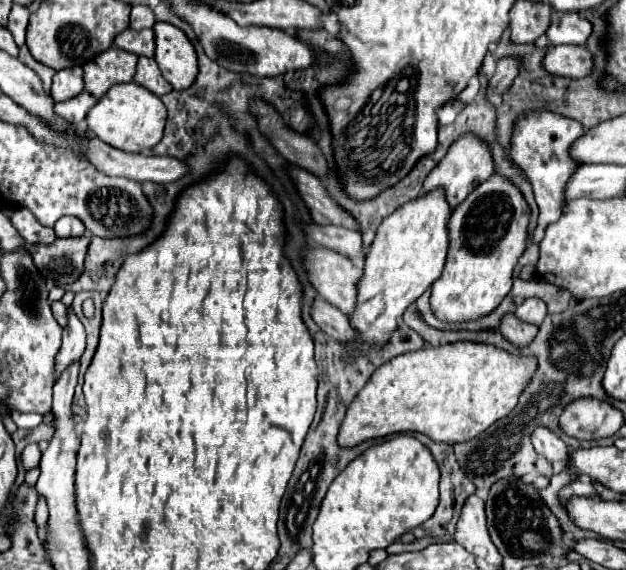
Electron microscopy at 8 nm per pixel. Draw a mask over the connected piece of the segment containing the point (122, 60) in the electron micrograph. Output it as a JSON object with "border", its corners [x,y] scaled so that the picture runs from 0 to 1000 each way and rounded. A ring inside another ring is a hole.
{"border":[[[176,82],[134,114],[134,156],[160,174],[179,149],[211,142],[217,107],[220,96]]]}

